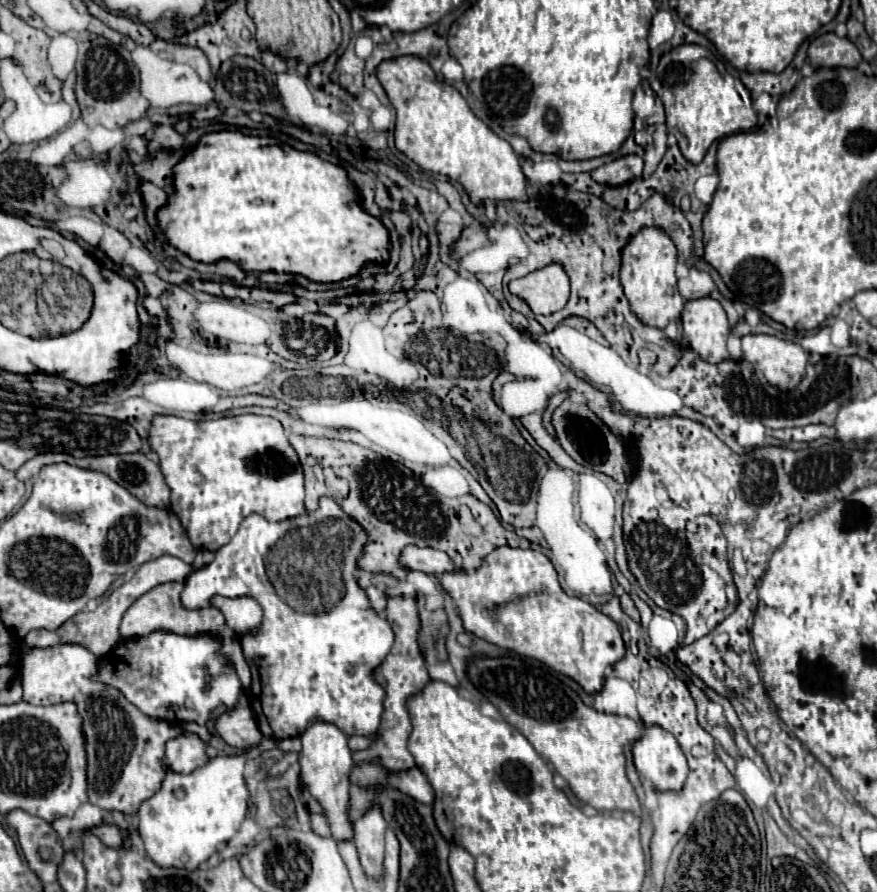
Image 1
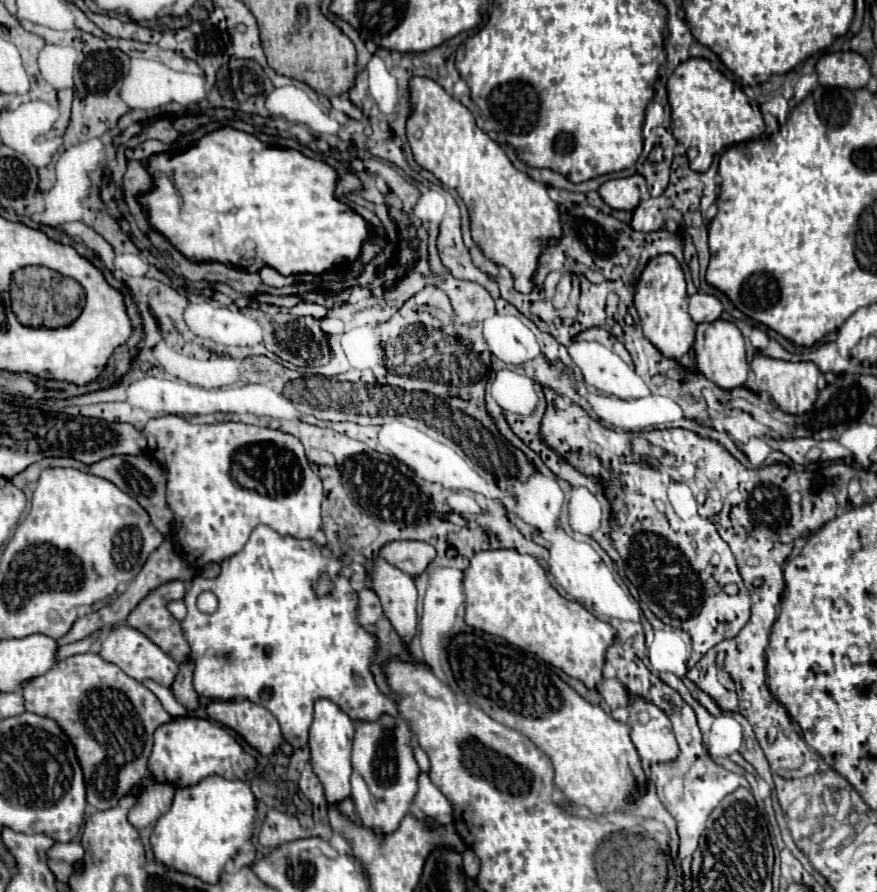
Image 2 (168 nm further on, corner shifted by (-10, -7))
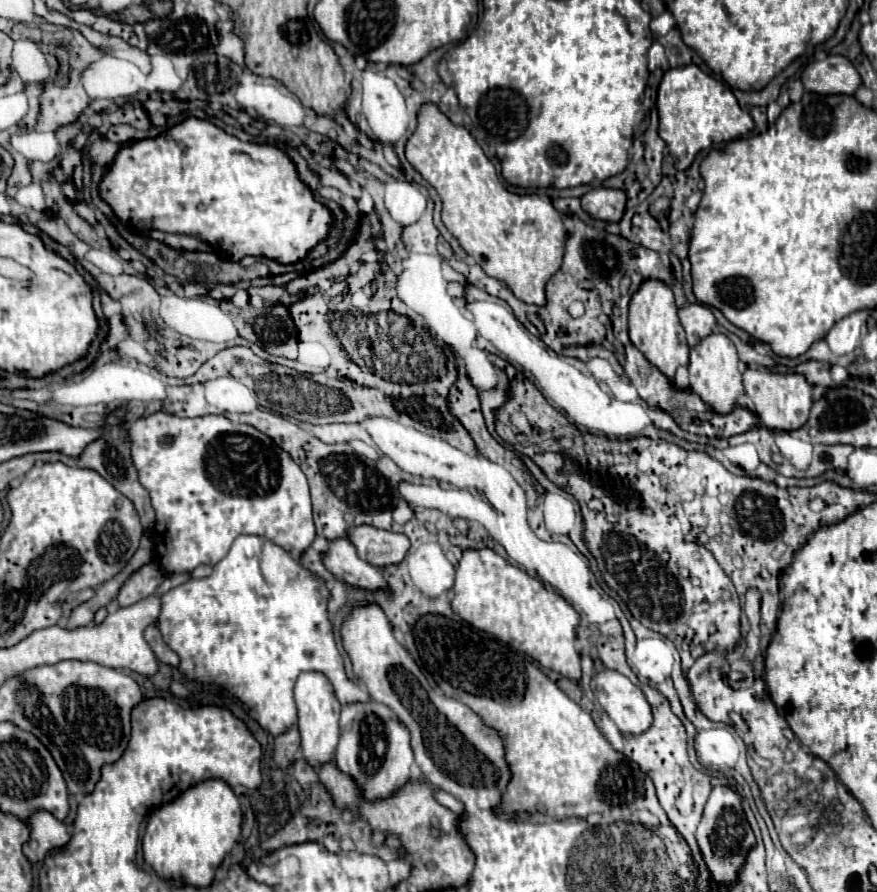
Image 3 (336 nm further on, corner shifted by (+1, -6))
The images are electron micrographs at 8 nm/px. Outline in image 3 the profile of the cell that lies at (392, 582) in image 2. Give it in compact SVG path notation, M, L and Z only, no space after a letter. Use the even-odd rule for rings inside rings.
M331 539L329 549L323 551L323 565L331 571L339 581L351 583L361 589L379 589L387 587L379 567L369 565L367 561L357 557L355 547L349 539Z

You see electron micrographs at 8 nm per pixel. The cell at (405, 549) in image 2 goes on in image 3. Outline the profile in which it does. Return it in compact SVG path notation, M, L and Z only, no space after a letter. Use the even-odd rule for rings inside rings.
M357 525L347 531L347 539L355 545L359 557L375 567L401 563L409 551L409 539L403 533Z

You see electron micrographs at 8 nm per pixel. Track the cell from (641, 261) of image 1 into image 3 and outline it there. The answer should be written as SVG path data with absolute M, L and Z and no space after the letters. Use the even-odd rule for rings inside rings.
M645 281L629 303L629 337L631 343L657 367L669 381L675 379L675 371L681 365L689 365L689 345L679 325L677 305L671 289L661 281Z

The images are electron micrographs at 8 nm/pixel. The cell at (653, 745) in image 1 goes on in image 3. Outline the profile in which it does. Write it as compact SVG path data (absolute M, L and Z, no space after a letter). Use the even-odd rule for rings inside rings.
M597 667L597 673L591 679L591 689L621 733L637 735L651 727L651 707L641 689L625 675L613 669Z

